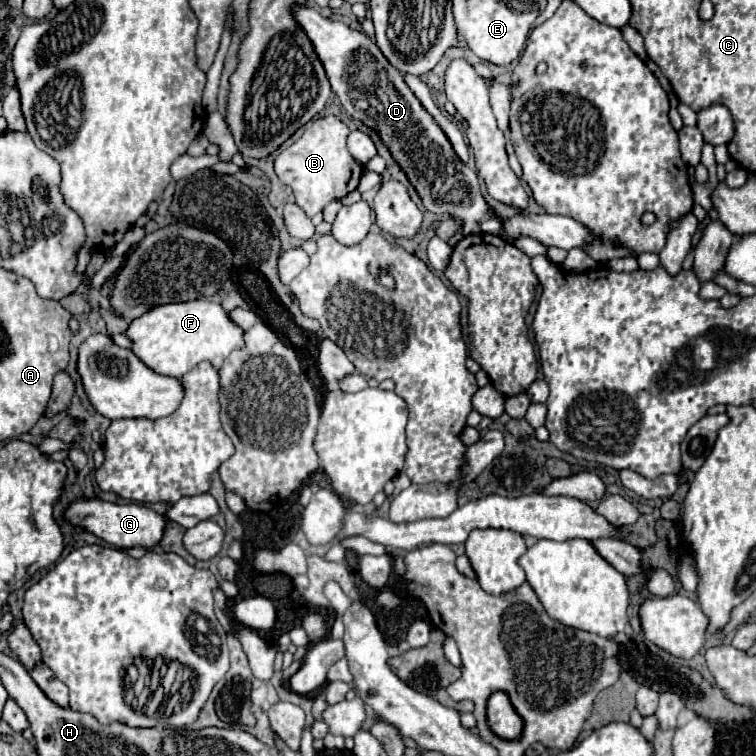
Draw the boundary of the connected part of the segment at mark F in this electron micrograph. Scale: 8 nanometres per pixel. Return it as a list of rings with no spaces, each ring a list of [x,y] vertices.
[[[193,300],[179,304],[165,304],[153,308],[141,318],[129,324],[127,336],[133,340],[133,352],[157,374],[181,378],[199,362],[211,362],[213,368],[221,368],[223,360],[237,348],[245,348],[243,330],[229,318],[227,310],[219,302]]]

